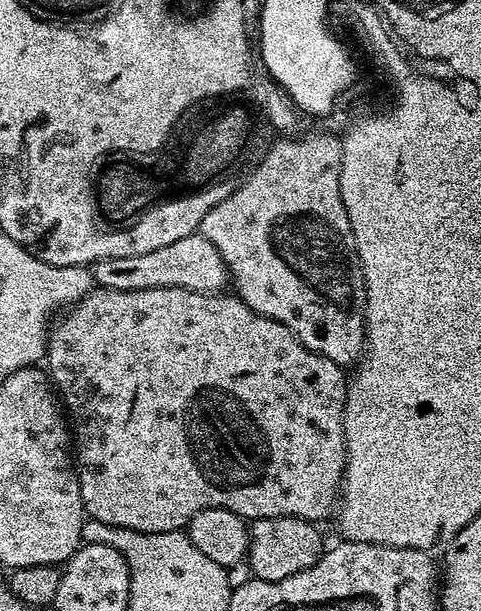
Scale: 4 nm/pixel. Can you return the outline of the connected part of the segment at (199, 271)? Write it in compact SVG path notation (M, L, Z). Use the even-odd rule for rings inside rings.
M196 231L175 243L148 251L146 255L126 255L115 259L101 259L91 267L92 280L96 286L117 291L160 289L177 287L198 293L218 293L229 281L227 265L221 259L217 247L209 243L202 233Z

